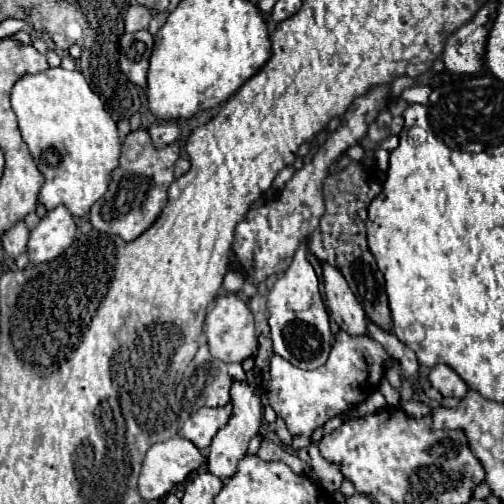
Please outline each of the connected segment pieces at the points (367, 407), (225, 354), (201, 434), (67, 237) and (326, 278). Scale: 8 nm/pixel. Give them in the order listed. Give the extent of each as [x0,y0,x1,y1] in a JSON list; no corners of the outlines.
[[351,391,387,419],[205,293,257,363],[181,403,233,449],[29,205,77,265],[321,263,367,335]]

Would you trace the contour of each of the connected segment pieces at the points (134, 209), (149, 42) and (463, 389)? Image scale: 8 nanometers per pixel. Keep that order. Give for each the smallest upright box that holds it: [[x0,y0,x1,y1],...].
[[89,129,179,241],[119,31,153,87],[429,363,467,399]]

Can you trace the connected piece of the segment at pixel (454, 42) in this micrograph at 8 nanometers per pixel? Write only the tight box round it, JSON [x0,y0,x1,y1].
[441,3,495,75]

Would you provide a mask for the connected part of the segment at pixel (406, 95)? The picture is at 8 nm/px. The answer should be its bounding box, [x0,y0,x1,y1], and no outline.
[401,85,431,103]

